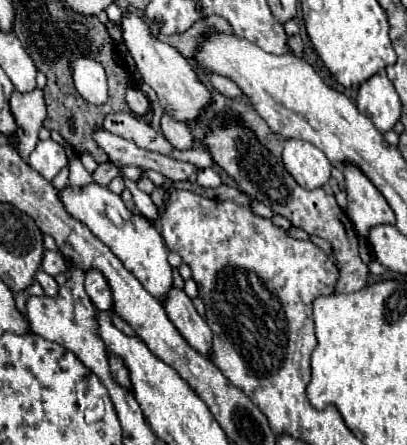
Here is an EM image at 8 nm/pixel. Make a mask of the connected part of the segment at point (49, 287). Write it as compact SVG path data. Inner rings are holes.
M38 270L38 272L36 272L36 282L42 286L42 290L44 290L46 296L56 296L56 292L58 292L58 284L56 284L54 278L48 276L44 270Z

